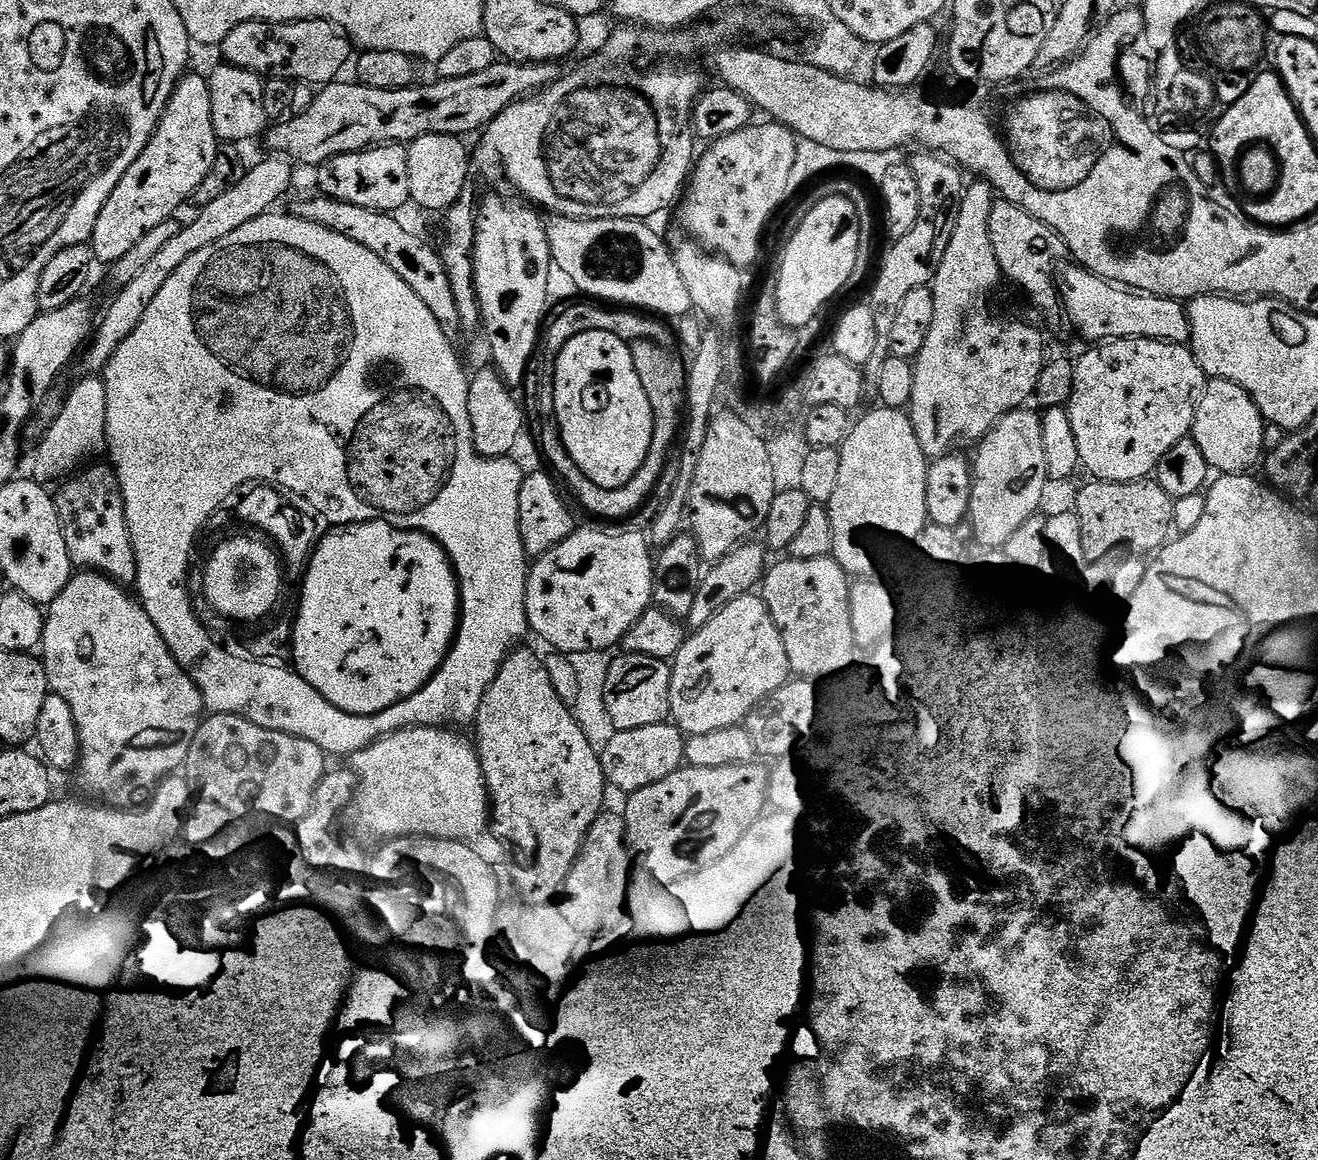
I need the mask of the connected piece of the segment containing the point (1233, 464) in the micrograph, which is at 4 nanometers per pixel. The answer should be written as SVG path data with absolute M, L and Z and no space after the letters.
M1212 378L1205 383L1190 436L1202 450L1209 469L1220 474L1244 474L1256 463L1257 467L1265 455L1264 428L1264 415L1249 392L1229 380Z

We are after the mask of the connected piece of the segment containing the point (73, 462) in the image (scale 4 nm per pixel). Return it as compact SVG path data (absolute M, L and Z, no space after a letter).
M96 374L85 375L85 380L80 380L68 392L60 413L52 420L48 433L40 440L36 448L34 466L30 472L33 480L38 484L50 486L66 480L75 475L86 463L89 463L96 451L103 449L106 444L106 386L103 379Z

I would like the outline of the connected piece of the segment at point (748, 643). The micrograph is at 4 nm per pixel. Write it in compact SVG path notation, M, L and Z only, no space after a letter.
M760 590L739 592L733 600L726 602L716 617L705 623L702 631L689 635L681 643L671 669L672 715L675 723L681 724L692 738L722 734L747 725L760 705L772 699L774 693L783 688L794 675L792 663L786 654L786 642L782 642L782 634L778 630L778 622Z

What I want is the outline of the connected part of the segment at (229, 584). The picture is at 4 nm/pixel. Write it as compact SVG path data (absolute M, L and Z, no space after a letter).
M232 526L221 532L224 533L204 552L203 570L198 574L202 580L197 582L196 592L194 588L195 603L208 600L220 615L240 624L256 622L267 615L269 621L281 619L288 600L283 597L282 562L272 548L272 538L248 526Z

